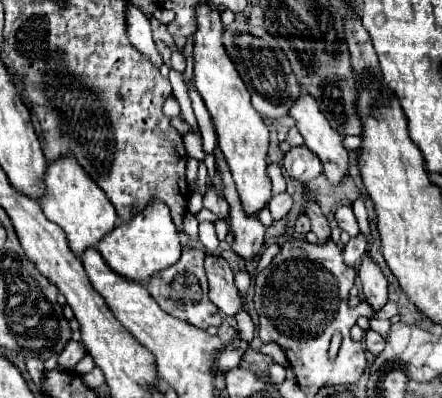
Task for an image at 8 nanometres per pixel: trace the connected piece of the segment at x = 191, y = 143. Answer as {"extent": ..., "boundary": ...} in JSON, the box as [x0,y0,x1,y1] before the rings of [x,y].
{"extent":[183,132,205,162],"boundary":[[[187,132],[185,136],[183,136],[183,140],[185,140],[185,148],[187,148],[187,154],[191,156],[191,158],[195,158],[195,160],[199,160],[199,162],[203,162],[205,160],[205,152],[203,152],[203,142],[201,142],[201,134],[199,132]]]}

